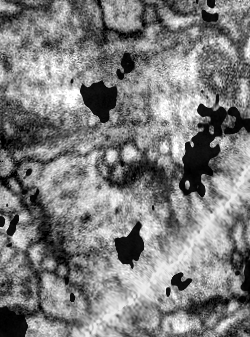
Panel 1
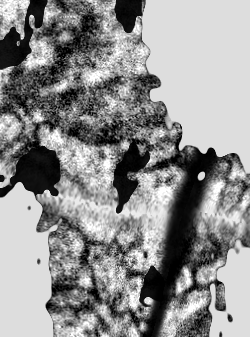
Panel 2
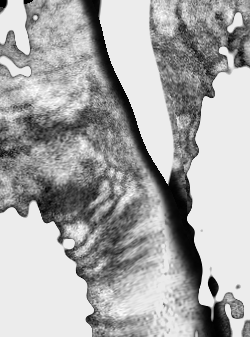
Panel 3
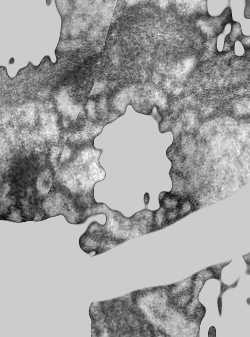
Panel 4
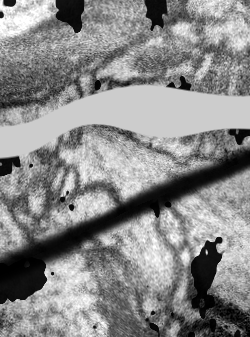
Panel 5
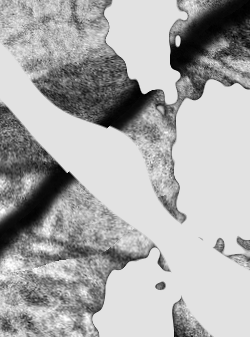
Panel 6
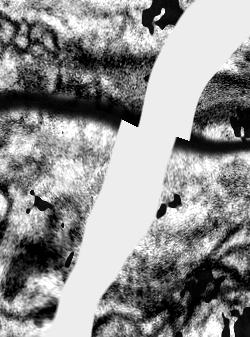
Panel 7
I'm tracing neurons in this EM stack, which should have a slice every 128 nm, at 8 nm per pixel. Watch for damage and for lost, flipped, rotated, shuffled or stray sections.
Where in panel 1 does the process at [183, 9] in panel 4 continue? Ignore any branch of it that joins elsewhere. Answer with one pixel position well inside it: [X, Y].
[122, 11]

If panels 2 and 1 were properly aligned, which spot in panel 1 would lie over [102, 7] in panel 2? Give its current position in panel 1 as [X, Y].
[85, 36]

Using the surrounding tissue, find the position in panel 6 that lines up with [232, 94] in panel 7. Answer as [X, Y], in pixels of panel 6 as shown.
[85, 91]

